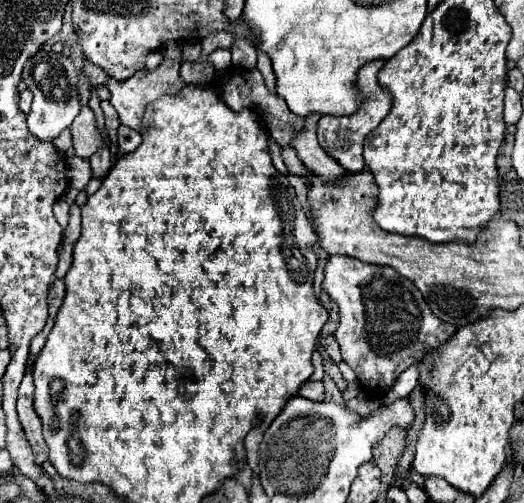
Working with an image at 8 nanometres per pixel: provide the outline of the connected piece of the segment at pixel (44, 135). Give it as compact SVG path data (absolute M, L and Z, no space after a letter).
M38 51L24 67L22 79L28 89L34 93L32 109L28 113L28 131L40 141L54 141L64 129L68 129L74 117L80 113L80 97L78 97L78 69L72 59L58 53L58 59L52 53Z

